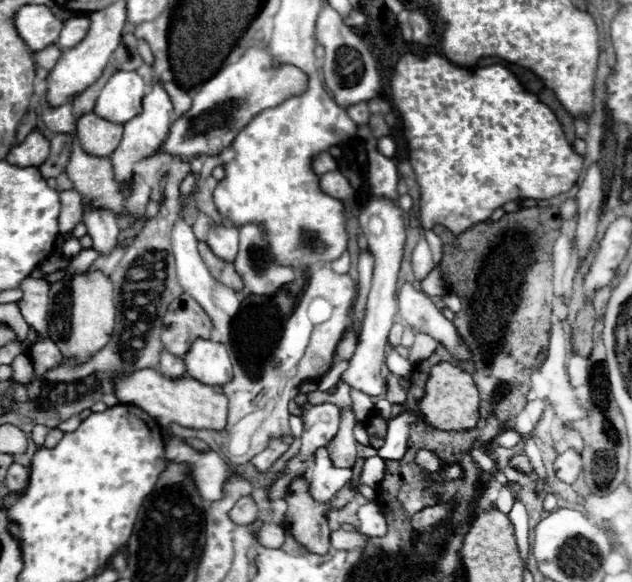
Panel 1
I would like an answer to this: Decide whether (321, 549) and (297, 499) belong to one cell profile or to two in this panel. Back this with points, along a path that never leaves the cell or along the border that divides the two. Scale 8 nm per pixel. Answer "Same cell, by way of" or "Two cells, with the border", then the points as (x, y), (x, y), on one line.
Same cell, by way of (306, 525)

